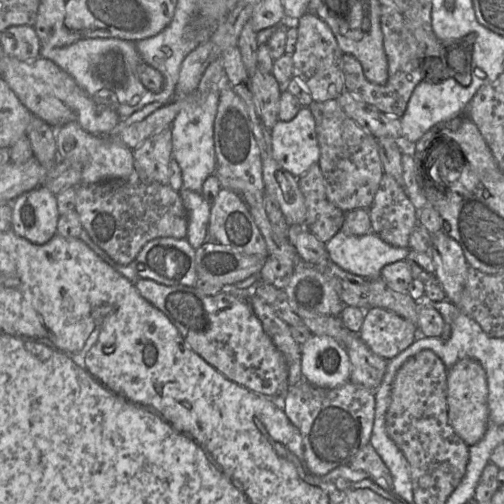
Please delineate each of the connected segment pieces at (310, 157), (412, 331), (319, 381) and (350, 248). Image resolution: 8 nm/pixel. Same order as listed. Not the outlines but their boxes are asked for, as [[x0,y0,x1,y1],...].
[[270,106,319,178],[359,307,420,360],[301,335,350,388],[327,232,409,279]]

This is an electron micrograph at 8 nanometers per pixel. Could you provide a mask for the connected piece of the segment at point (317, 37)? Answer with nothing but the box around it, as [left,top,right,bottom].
[293,12,345,101]

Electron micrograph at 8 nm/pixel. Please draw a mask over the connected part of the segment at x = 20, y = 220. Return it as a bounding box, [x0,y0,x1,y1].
[12,185,57,244]

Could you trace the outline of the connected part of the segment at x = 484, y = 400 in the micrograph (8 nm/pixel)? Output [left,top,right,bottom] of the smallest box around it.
[447,358,489,446]

